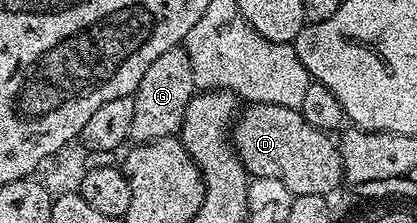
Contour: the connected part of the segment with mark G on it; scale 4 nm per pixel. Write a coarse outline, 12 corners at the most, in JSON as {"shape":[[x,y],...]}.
{"shape":[[184,47],[167,50],[133,96],[129,140],[177,136],[198,91]]}

